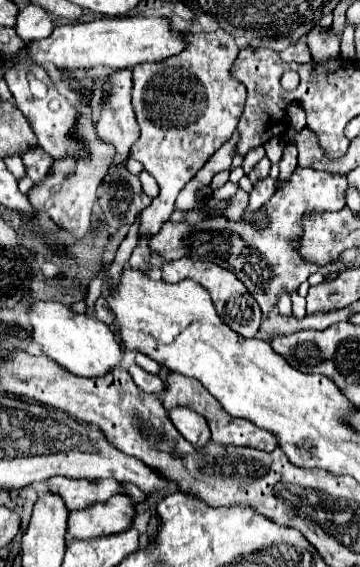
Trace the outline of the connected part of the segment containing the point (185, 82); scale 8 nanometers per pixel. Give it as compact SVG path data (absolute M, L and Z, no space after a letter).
M222 29L208 33L188 35L188 47L166 61L160 63L140 63L134 67L134 85L132 85L132 105L136 113L136 121L140 125L140 139L132 147L132 157L138 159L144 169L158 181L160 195L146 207L140 215L140 237L152 237L160 231L160 227L170 219L174 201L180 189L204 167L204 163L232 137L236 131L238 119L244 111L246 89L230 75L230 67L238 55L238 47L234 37Z

